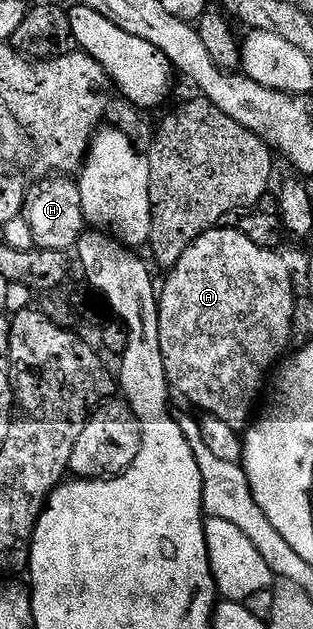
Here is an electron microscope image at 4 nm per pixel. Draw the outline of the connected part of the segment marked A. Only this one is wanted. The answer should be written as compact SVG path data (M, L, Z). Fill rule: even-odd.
M207 230L176 265L169 267L170 275L163 286L161 283L158 294L160 352L164 352L166 379L177 393L179 390L192 405L199 406L203 415L216 416L239 432L247 429L258 393L263 393L268 375L287 353L286 345L292 342L294 278L289 264L278 254L277 249L260 247L239 231Z

